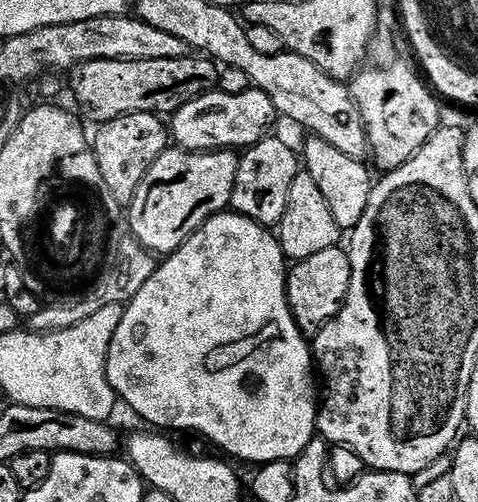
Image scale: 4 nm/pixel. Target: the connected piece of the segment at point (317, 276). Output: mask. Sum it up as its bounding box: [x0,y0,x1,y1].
[284,244,350,338]

